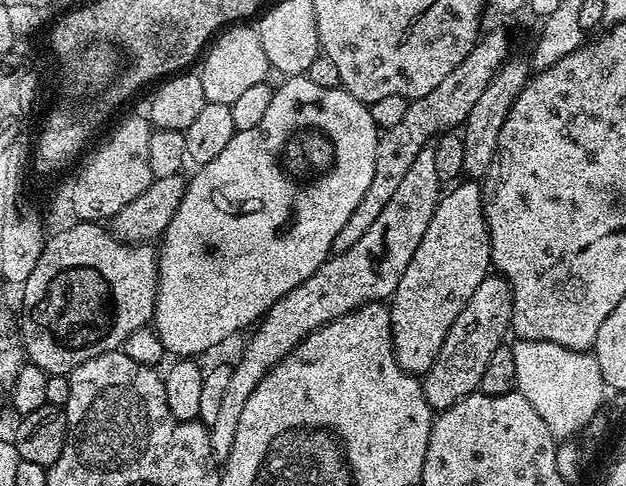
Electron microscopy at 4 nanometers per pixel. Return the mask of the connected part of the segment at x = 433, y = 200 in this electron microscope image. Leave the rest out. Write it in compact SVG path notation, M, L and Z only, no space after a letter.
M429 143L410 163L410 170L398 183L393 198L382 207L381 214L362 238L346 251L329 256L310 278L271 305L252 331L254 333L245 345L240 361L233 364L221 410L209 426L212 454L216 460L228 459L246 401L278 362L322 326L352 313L358 306L377 304L391 298L426 233L441 196L442 182L435 168L434 145Z

